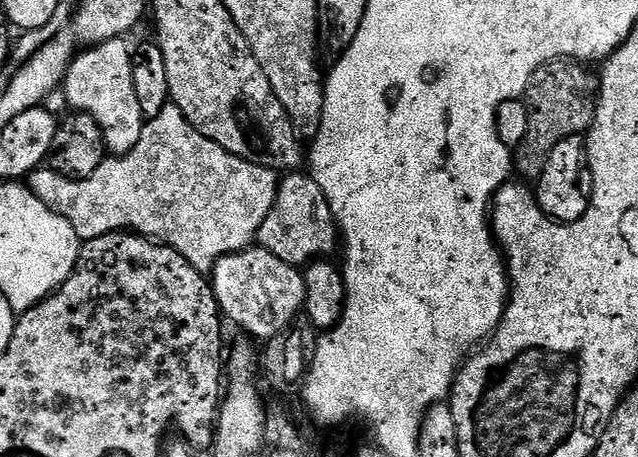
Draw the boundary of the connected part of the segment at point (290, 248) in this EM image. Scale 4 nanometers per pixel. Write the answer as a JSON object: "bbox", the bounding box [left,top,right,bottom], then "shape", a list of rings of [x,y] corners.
{"bbox":[256,172,340,267],"shape":[[[290,172],[279,181],[278,195],[272,204],[272,212],[260,224],[256,239],[263,250],[272,252],[284,264],[305,267],[307,264],[325,259],[340,246],[338,224],[332,216],[332,208],[326,203],[320,184],[306,172]]]}

